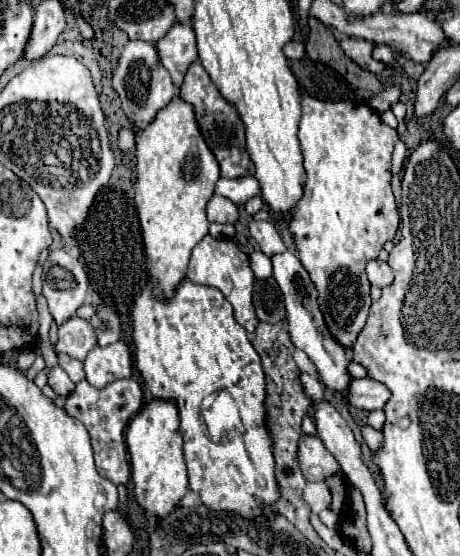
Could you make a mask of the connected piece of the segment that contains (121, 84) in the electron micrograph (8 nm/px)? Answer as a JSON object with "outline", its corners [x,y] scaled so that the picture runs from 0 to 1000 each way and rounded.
{"outline":[[[280,72],[267,83],[259,108],[241,129],[241,155],[259,176],[272,212],[298,227],[324,227],[337,216],[341,201],[385,173],[385,155],[376,155],[367,129],[350,119],[350,112],[341,112],[333,79],[307,72]]]}

